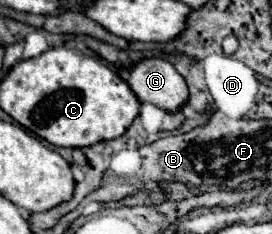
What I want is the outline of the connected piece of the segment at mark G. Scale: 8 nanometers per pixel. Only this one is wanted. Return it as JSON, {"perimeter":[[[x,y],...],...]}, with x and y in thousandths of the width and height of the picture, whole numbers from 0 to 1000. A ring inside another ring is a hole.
{"perimeter":[[[540,248],[540,256],[518,256],[511,274],[496,274],[482,299],[482,325],[474,325],[474,368],[518,436],[548,436],[614,479],[651,479],[695,427],[688,350],[636,291],[636,274],[621,274],[614,256],[592,256],[592,248]]]}

